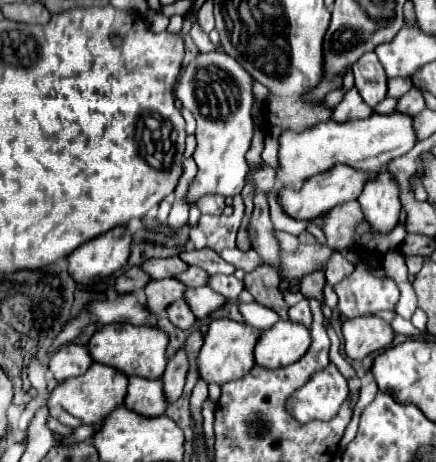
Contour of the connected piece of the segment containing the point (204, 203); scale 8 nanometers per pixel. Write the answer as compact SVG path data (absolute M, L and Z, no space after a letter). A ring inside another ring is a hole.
M203 195L197 201L197 207L201 209L201 213L207 215L219 215L225 209L225 197L223 195Z

